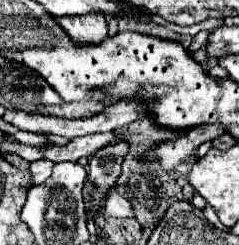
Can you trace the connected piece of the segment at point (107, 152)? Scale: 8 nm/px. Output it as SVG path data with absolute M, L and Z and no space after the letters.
M122 141L122 143L106 145L100 151L96 151L92 155L92 163L88 159L88 179L98 187L92 191L92 213L102 209L108 187L112 187L118 181L120 167L128 151L130 151L130 145Z

